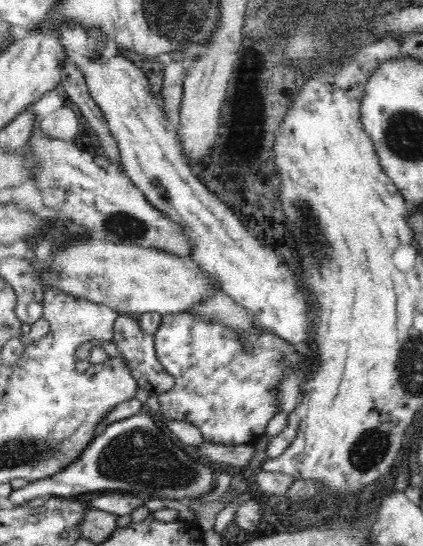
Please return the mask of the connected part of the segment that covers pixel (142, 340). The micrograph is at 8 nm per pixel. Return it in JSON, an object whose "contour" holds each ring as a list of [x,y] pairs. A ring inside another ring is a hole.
{"contour":[[[119,314],[113,324],[111,340],[127,362],[139,388],[157,392],[170,390],[175,378],[164,370],[155,351],[155,336],[144,333],[135,316]]]}

